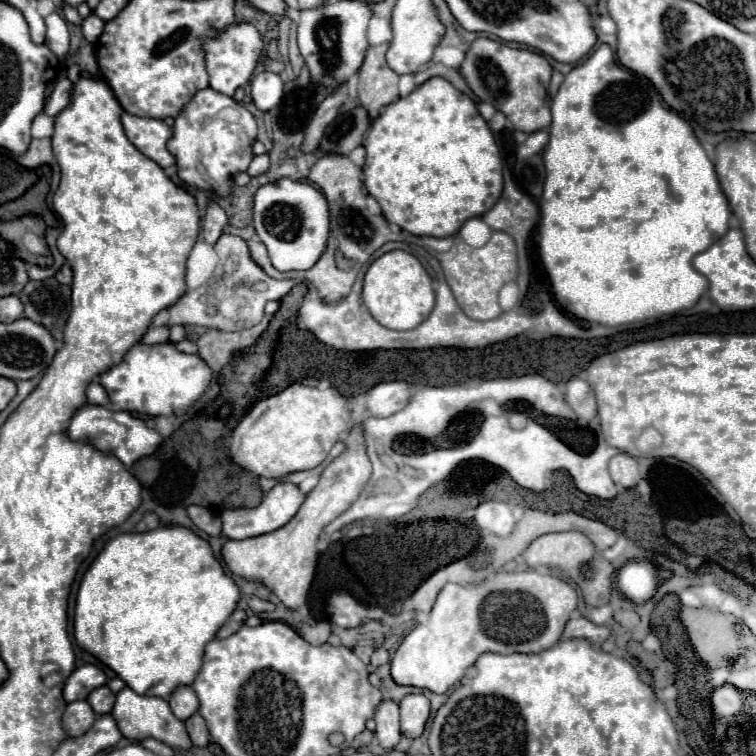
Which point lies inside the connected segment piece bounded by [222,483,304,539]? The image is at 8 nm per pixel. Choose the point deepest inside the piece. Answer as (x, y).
(279, 506)

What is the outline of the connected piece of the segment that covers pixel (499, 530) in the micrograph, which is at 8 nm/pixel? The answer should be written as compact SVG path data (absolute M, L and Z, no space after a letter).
M498 501L480 503L476 507L474 521L482 531L494 533L498 537L510 535L512 529L516 527L516 519L512 515L512 507L508 503L498 503Z

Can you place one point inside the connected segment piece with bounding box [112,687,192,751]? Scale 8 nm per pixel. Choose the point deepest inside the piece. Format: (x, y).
(138, 716)

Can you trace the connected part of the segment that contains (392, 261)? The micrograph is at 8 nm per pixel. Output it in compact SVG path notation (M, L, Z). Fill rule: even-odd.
M388 251L378 257L364 275L362 303L370 315L384 327L396 331L408 331L420 325L434 307L432 281L422 263L406 251Z

